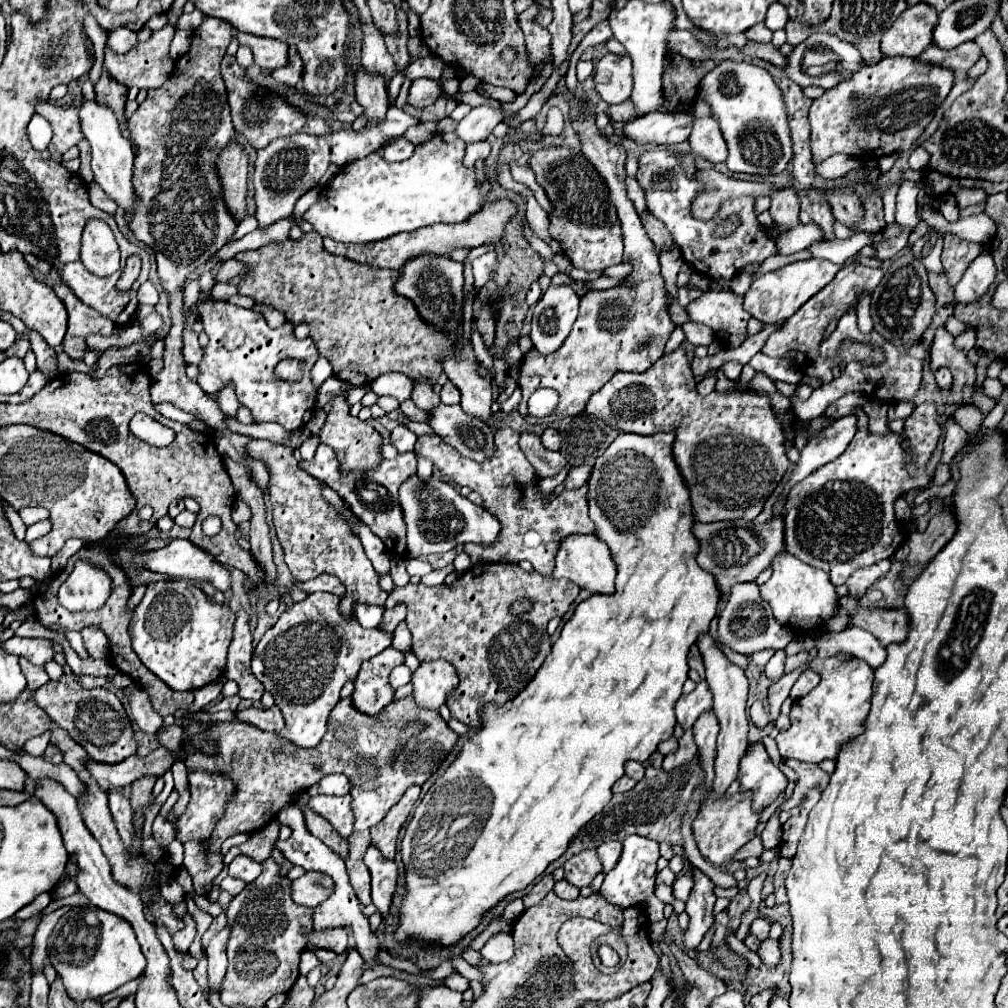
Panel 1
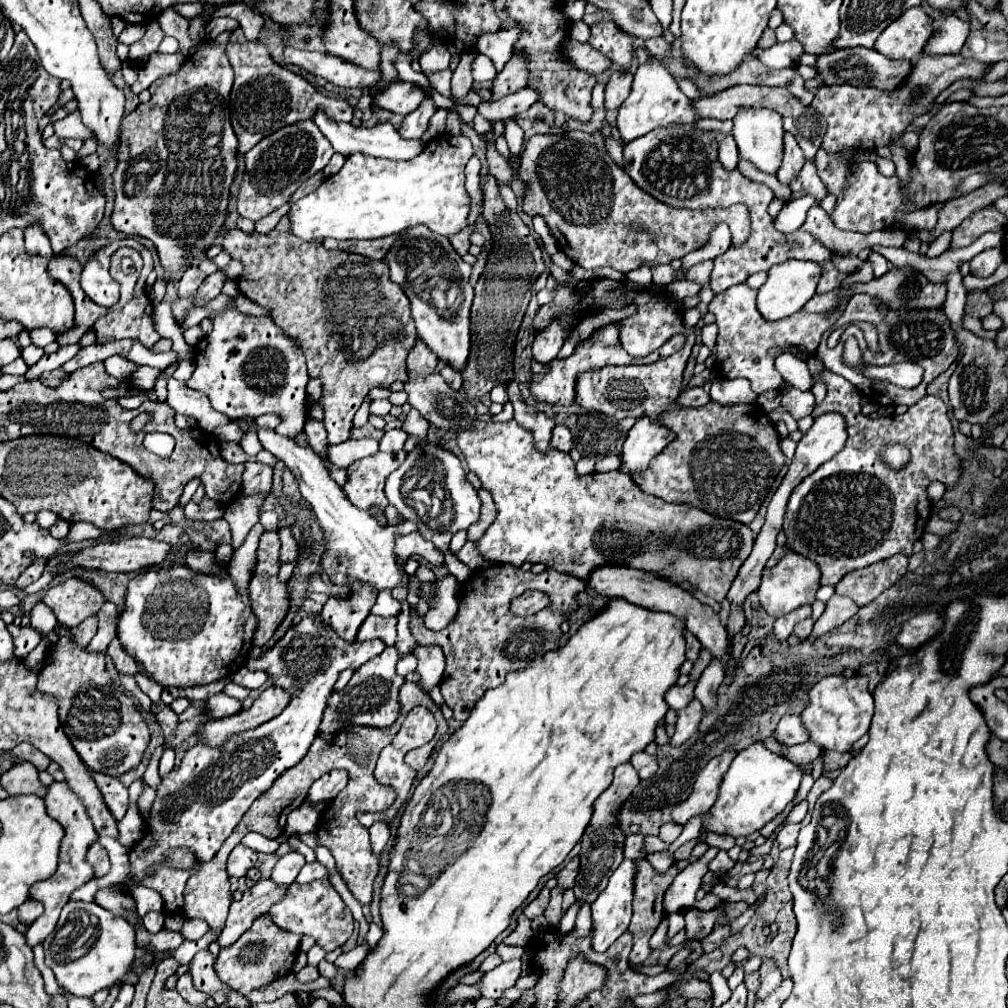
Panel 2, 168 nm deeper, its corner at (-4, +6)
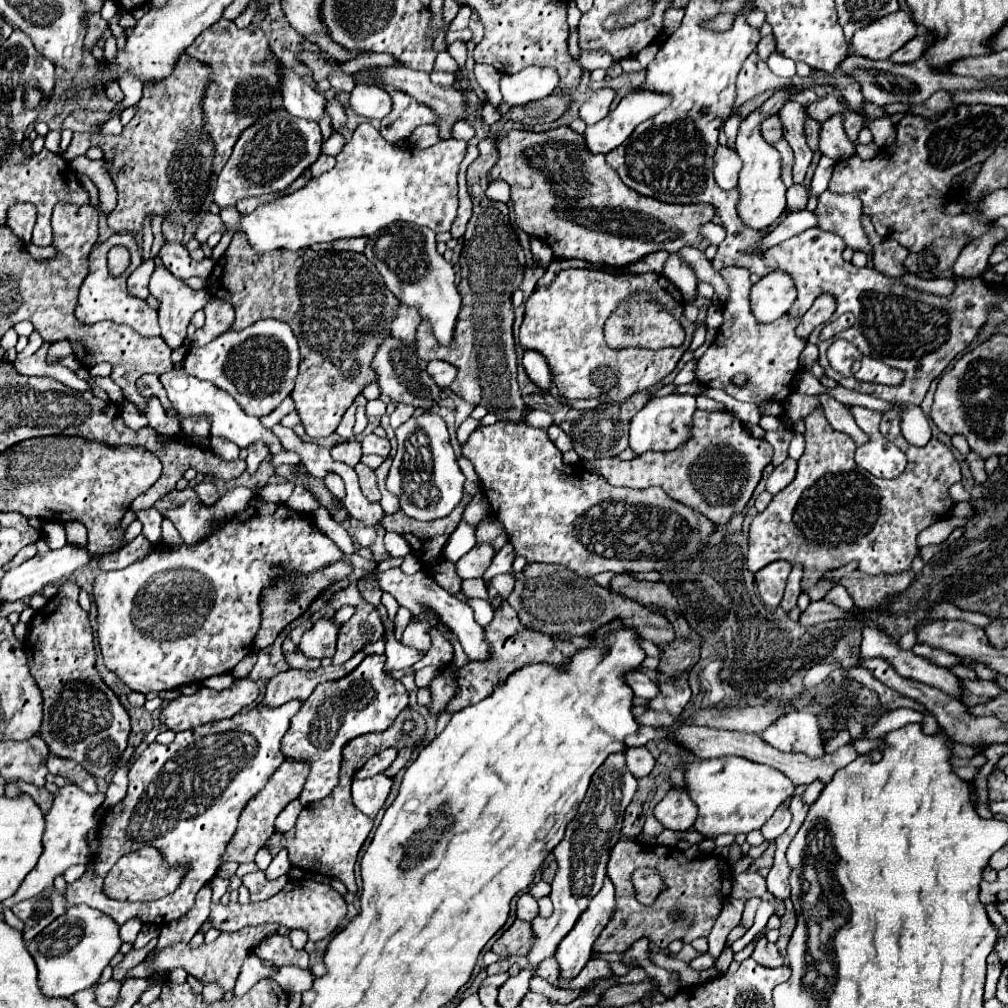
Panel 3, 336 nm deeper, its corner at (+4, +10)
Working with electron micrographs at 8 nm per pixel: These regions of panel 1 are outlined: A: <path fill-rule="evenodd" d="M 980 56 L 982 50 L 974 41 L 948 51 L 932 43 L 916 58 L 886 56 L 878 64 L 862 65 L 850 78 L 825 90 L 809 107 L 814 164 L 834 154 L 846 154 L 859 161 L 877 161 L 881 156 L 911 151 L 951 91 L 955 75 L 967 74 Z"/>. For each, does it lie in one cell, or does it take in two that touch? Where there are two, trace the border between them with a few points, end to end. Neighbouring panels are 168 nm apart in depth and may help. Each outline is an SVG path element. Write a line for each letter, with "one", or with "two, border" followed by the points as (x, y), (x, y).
A: two, border (915, 58), (921, 63), (926, 62), (946, 67), (956, 74)

